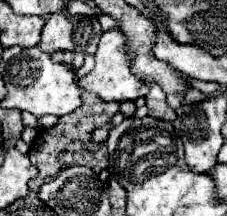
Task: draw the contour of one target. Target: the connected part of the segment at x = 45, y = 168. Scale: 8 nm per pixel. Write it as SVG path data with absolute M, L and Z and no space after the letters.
M82 91L82 105L80 105L80 109L76 109L76 111L72 111L68 115L62 115L58 119L58 123L52 129L48 129L46 133L42 133L36 139L36 143L32 145L30 161L36 165L38 177L34 177L28 183L30 191L38 193L40 187L46 181L58 177L58 173L62 169L72 167L72 165L86 165L86 167L94 169L94 173L104 171L108 167L108 149L106 149L106 143L94 143L92 141L92 133L94 133L94 129L108 125L118 111L120 111L120 103L118 101L102 101L94 93Z

